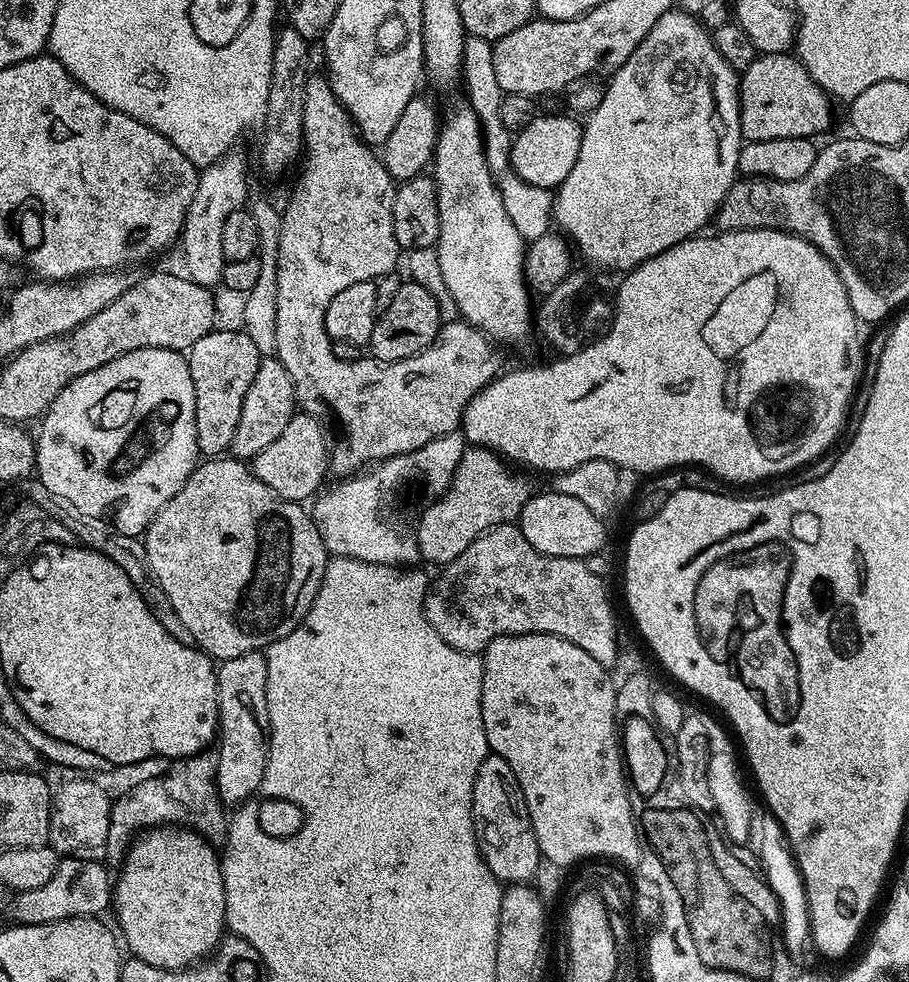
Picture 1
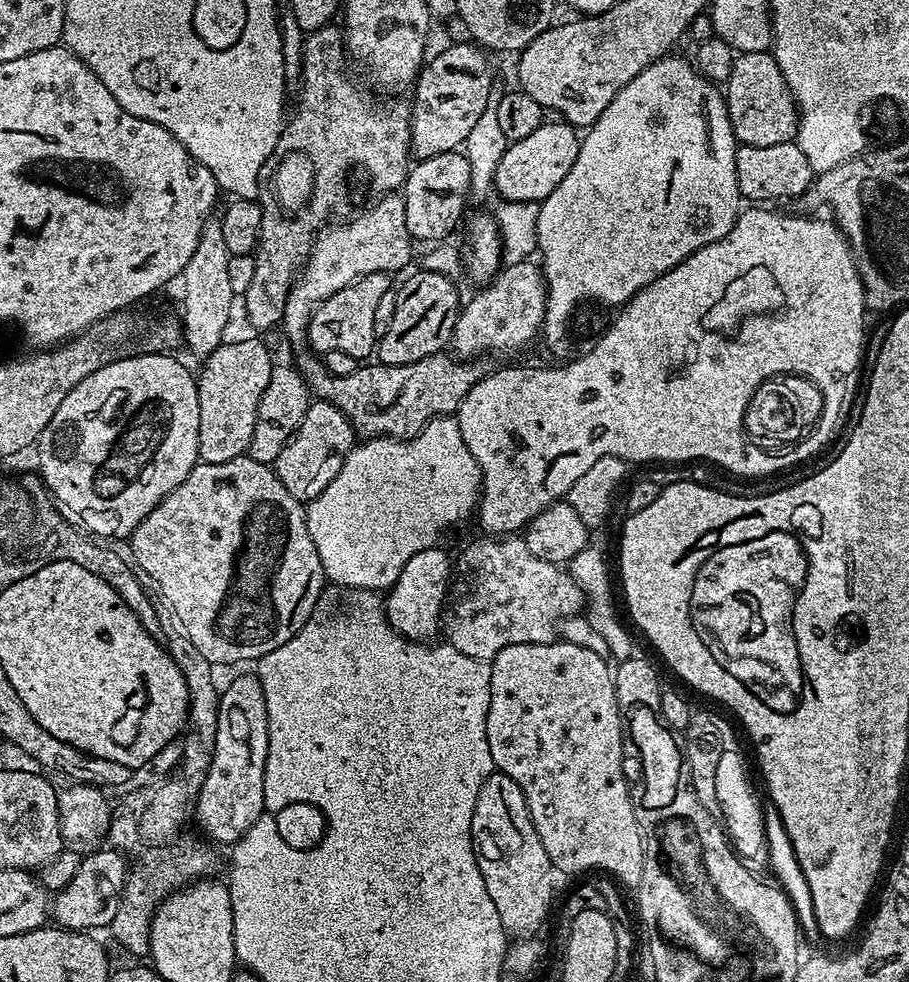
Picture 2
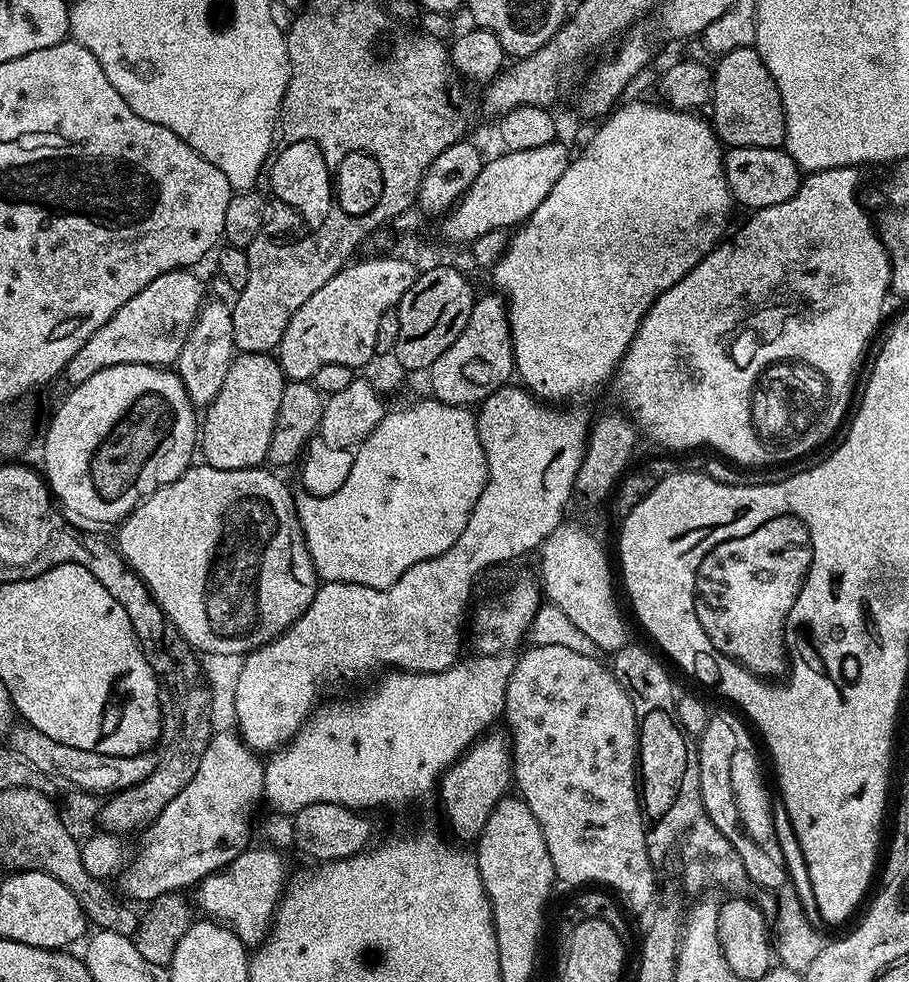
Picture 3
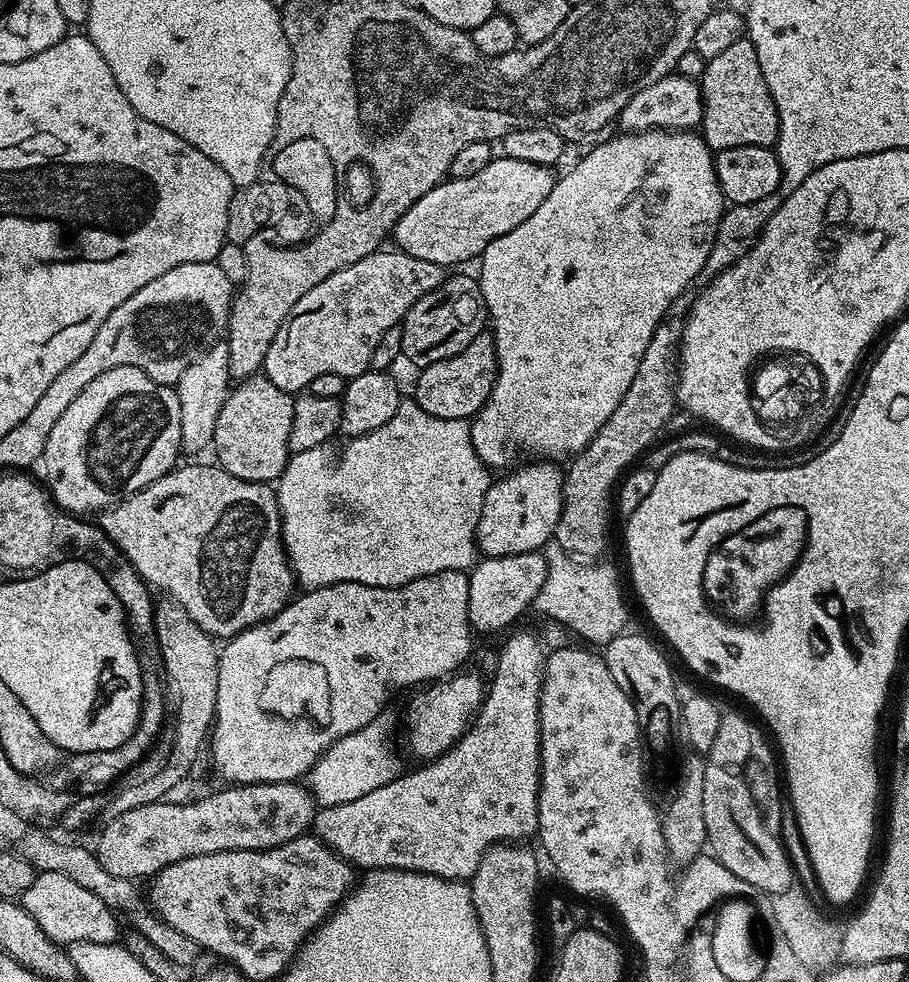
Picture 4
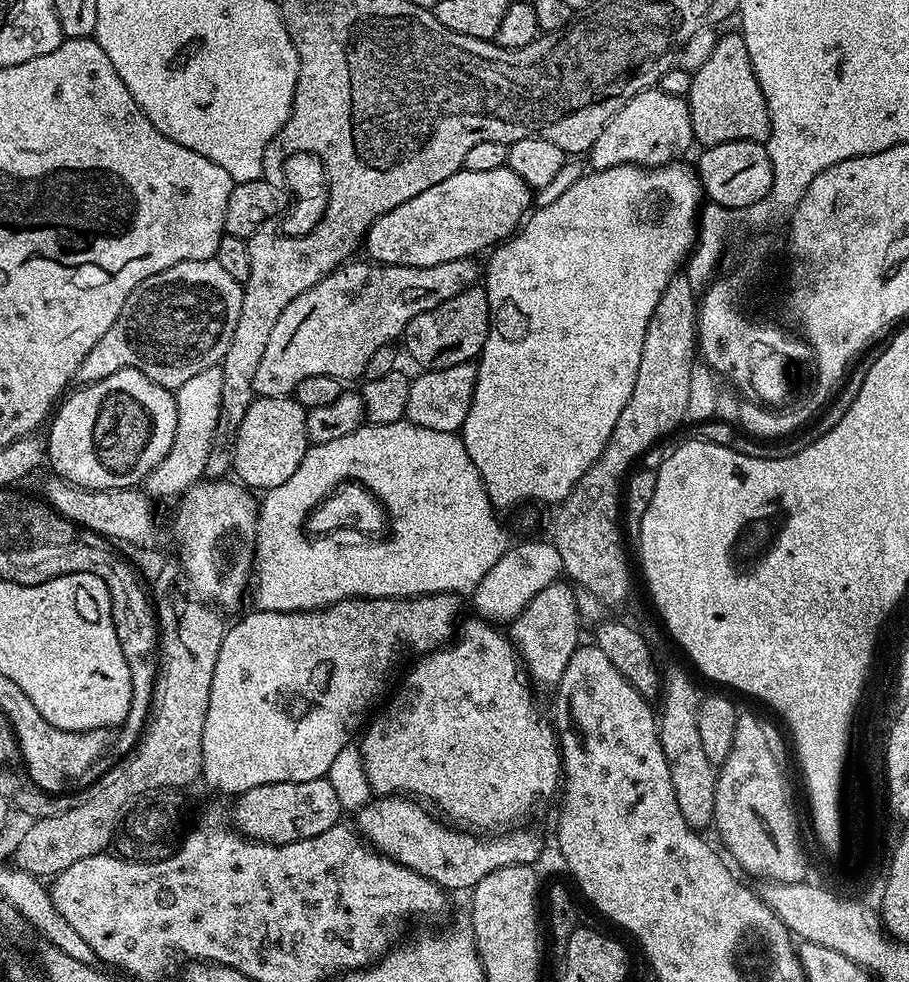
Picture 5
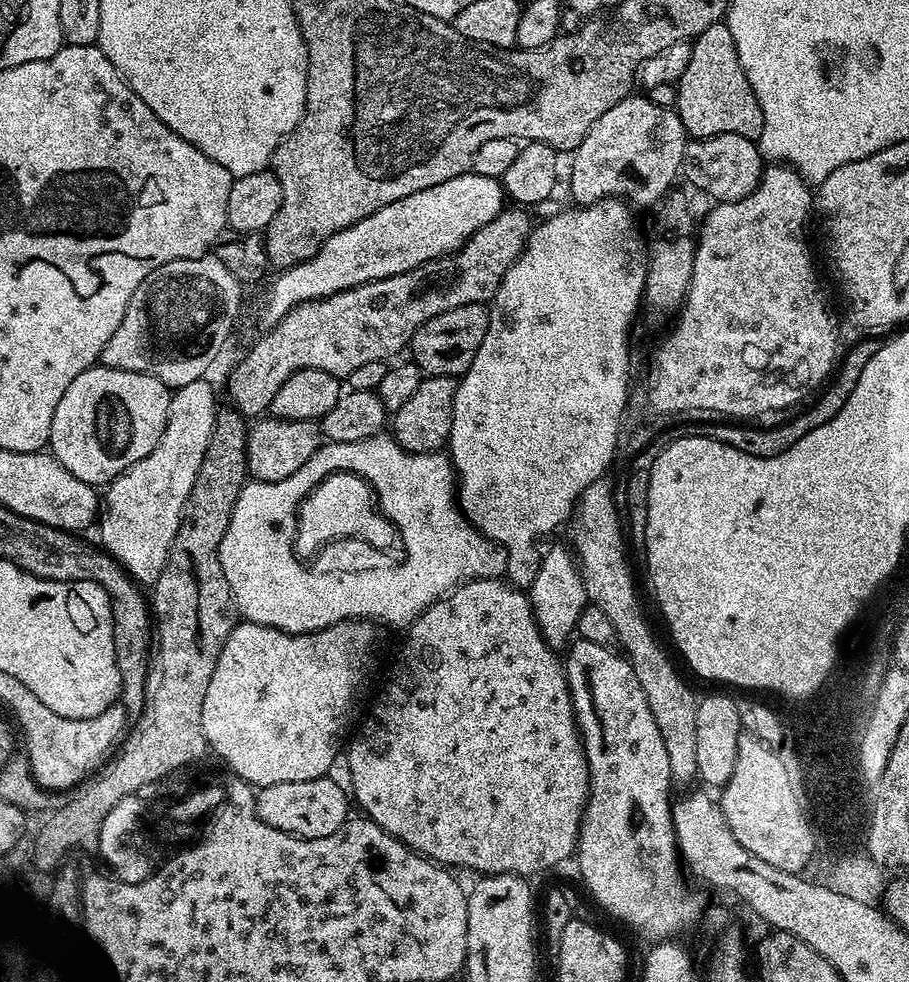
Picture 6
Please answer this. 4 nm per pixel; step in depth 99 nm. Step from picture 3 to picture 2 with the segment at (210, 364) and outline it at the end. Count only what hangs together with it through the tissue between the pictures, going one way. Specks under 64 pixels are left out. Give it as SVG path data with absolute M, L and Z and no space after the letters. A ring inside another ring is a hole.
M209 222L204 225L204 232L198 238L198 246L194 246L194 255L186 262L184 269L166 286L172 291L172 296L180 300L182 315L182 340L194 355L207 358L220 345L224 327L232 316L232 300L234 294L230 290L230 274L226 271L228 265L226 242L222 239L220 225Z

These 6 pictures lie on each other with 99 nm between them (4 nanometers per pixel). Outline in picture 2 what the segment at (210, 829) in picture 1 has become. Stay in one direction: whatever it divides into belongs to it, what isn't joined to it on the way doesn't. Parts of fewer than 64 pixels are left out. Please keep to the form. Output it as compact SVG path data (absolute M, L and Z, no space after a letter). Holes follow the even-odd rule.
M204 716L204 720L196 720L196 724L187 724L183 740L184 748L182 744L176 768L159 782L152 782L156 784L149 788L128 792L120 801L115 801L108 827L107 843L119 853L132 854L139 859L125 871L117 913L108 927L115 940L136 956L145 957L149 953L152 920L169 896L199 879L218 878L227 871L227 859L215 845L187 832L188 823L193 823L194 805L202 782L206 782L214 754L212 720Z

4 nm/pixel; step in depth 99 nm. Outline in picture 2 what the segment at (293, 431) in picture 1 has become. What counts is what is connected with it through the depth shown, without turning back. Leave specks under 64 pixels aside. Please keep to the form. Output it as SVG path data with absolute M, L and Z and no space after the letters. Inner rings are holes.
M313 399L308 405L306 414L298 426L298 430L288 439L282 454L278 454L274 471L276 477L290 490L295 500L310 502L326 490L326 486L332 481L333 473L328 472L328 463L337 456L343 458L354 447L354 433L352 423L328 400Z

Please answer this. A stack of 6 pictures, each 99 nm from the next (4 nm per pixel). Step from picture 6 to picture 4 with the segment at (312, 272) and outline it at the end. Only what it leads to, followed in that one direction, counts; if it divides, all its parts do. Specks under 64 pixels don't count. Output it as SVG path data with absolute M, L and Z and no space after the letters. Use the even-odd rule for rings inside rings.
M501 155L494 158L478 174L457 176L445 179L443 184L434 186L402 218L398 218L394 229L395 247L401 252L410 254L410 258L422 258L426 262L434 262L441 266L448 264L464 264L467 260L475 261L486 245L494 242L494 238L502 238L502 234L510 234L514 226L522 226L542 202L546 202L546 194L556 185L557 173L549 166L538 166L534 162L518 162L518 158L506 158Z

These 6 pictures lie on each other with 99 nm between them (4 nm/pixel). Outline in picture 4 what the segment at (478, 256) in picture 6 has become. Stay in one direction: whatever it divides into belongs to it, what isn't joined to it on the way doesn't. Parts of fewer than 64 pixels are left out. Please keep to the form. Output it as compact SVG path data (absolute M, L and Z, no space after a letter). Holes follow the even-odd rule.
M399 250L384 251L371 252L366 258L330 274L326 282L318 282L314 290L309 290L302 298L298 298L286 322L282 322L282 330L274 334L274 342L270 342L270 351L266 353L266 362L262 369L262 375L274 382L278 390L300 394L321 374L338 374L351 378L369 371L374 346L378 346L382 334L397 327L410 306L414 306L418 298L434 290L446 278L445 269L441 265L426 262L422 258L410 258L410 254Z

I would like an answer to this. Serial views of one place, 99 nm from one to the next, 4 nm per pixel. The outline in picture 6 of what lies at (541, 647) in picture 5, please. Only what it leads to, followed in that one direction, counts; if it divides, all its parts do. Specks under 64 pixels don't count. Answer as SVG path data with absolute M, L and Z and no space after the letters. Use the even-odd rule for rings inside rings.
M571 547L552 548L541 555L540 569L527 593L544 641L553 650L560 650L560 647L563 649L573 639L578 618L590 603L579 563Z

